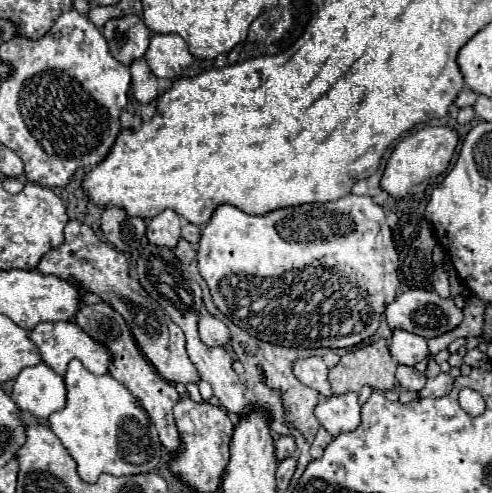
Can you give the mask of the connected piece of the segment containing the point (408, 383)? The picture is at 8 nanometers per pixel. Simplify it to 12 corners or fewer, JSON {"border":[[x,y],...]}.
{"border":[[399,365],[395,377],[403,389],[423,389],[427,377],[417,369]]}

